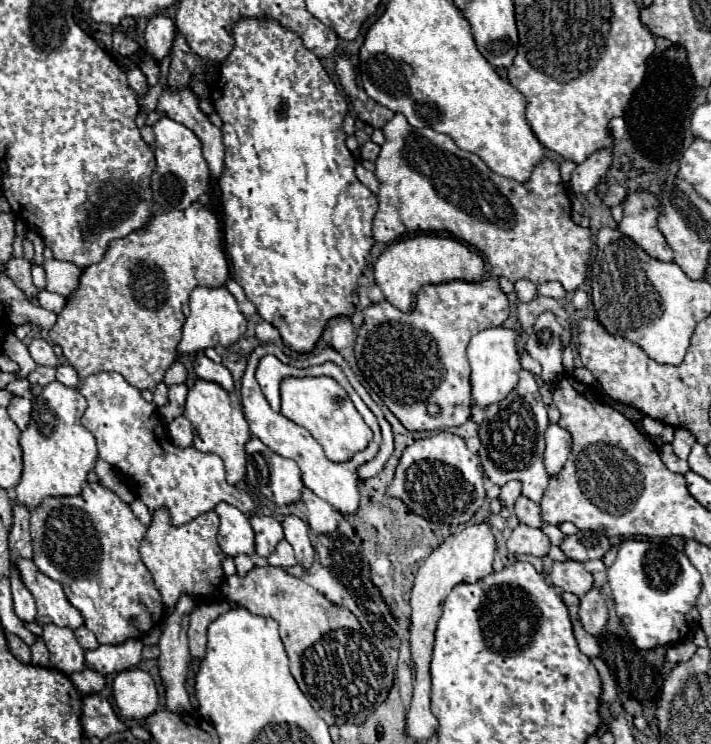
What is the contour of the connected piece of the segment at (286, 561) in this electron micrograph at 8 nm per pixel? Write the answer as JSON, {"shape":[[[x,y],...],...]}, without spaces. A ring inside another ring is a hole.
{"shape":[[[280,540],[276,550],[268,556],[268,562],[272,566],[280,566],[280,568],[290,568],[296,564],[296,558],[294,558],[294,550],[292,546],[286,542],[286,540]]]}

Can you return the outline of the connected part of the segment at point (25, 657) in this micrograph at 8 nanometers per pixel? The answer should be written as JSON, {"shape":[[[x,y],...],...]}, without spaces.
{"shape":[[[6,634],[6,640],[8,640],[8,646],[10,646],[10,652],[18,658],[18,660],[22,660],[24,664],[28,664],[30,662],[30,646],[28,644],[24,644],[16,634]]]}

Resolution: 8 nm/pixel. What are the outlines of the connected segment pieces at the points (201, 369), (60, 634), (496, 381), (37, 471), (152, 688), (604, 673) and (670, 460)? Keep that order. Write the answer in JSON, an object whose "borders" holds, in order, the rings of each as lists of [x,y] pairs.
{"borders":[[[[202,352],[196,354],[194,360],[194,370],[198,374],[198,378],[208,380],[208,382],[216,382],[220,384],[226,392],[234,392],[234,382],[232,382],[232,374],[226,366],[222,364],[214,364],[210,358],[206,358]]],[[[46,624],[42,638],[50,650],[50,666],[64,672],[80,672],[84,670],[84,650],[78,644],[74,632],[70,628],[60,628],[56,624]]],[[[486,328],[470,338],[468,344],[468,360],[472,368],[472,404],[480,408],[488,408],[490,404],[498,404],[508,396],[508,392],[518,384],[520,372],[520,356],[516,346],[516,332],[508,328]]],[[[56,380],[32,400],[32,420],[20,436],[24,472],[22,480],[14,488],[16,502],[24,504],[30,512],[36,510],[48,496],[78,496],[82,492],[86,476],[98,458],[94,436],[80,424],[84,410],[86,400],[82,400],[80,392],[66,388]]],[[[136,668],[118,672],[110,688],[116,710],[128,720],[146,720],[158,708],[156,684],[148,672]]],[[[594,658],[592,664],[596,666],[596,670],[598,670],[598,674],[600,674],[600,680],[602,680],[601,701],[612,704],[612,702],[618,698],[618,692],[616,692],[616,679],[614,679],[608,666],[606,666],[600,658]]],[[[662,444],[662,448],[660,448],[660,456],[662,456],[662,462],[664,462],[672,472],[686,474],[686,472],[690,470],[688,462],[686,462],[686,460],[680,460],[680,458],[672,452],[672,446],[670,446],[670,444]]]]}

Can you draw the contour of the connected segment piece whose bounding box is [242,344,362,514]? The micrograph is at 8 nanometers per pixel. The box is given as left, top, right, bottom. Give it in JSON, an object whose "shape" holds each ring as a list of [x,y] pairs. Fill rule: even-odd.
{"shape":[[[264,344],[264,346],[258,346],[258,348],[250,354],[248,366],[246,366],[246,374],[244,374],[244,380],[242,380],[242,406],[244,406],[244,416],[246,416],[248,424],[250,424],[250,432],[252,432],[254,436],[258,436],[258,438],[260,438],[270,450],[274,450],[276,454],[282,454],[284,458],[292,458],[292,460],[300,466],[300,470],[302,470],[304,486],[310,488],[316,496],[320,496],[322,500],[330,502],[330,504],[332,504],[338,512],[342,512],[342,514],[354,514],[354,512],[358,510],[358,504],[360,504],[360,478],[358,478],[358,468],[362,466],[362,454],[358,452],[350,462],[334,464],[334,462],[330,462],[330,460],[324,456],[322,446],[312,438],[312,434],[310,434],[306,428],[294,424],[292,420],[288,420],[288,418],[282,416],[282,414],[272,412],[270,404],[266,402],[266,398],[264,398],[264,394],[262,394],[262,390],[260,390],[256,378],[254,378],[254,372],[256,372],[256,366],[258,366],[260,358],[266,356],[266,354],[274,354],[274,356],[276,356],[278,360],[282,360],[284,364],[290,364],[290,366],[296,366],[296,368],[310,368],[310,366],[316,366],[316,364],[334,362],[334,364],[338,364],[338,366],[344,370],[344,374],[346,374],[348,378],[356,378],[354,372],[350,370],[350,366],[346,364],[346,360],[344,360],[334,348],[326,348],[326,350],[322,350],[320,354],[310,352],[308,356],[302,356],[302,360],[292,360],[292,358],[286,356],[278,346],[274,346],[274,344]]]}

